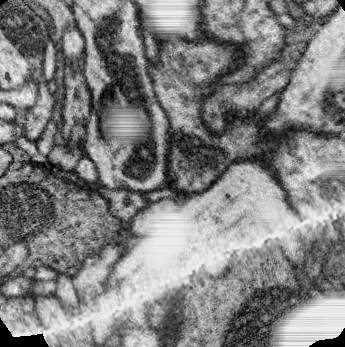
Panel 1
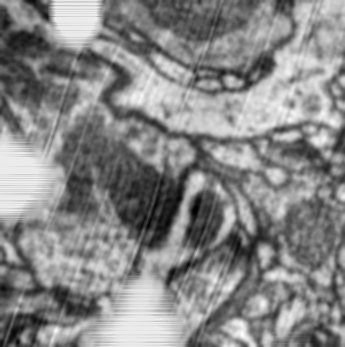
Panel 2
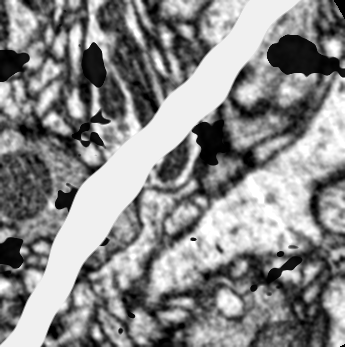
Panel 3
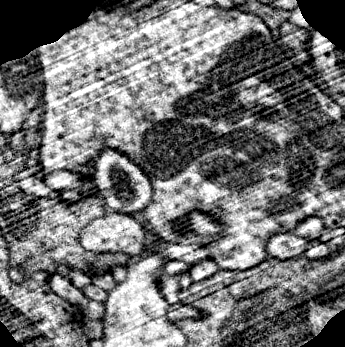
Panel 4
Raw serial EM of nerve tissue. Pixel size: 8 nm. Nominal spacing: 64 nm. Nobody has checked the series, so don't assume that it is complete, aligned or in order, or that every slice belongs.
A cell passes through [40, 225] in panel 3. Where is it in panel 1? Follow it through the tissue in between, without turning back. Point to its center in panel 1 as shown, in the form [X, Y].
[58, 214]

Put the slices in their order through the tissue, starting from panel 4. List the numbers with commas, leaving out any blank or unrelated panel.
4, 2, 1, 3

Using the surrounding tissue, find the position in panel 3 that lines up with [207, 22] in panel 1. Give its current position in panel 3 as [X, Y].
[217, 20]

